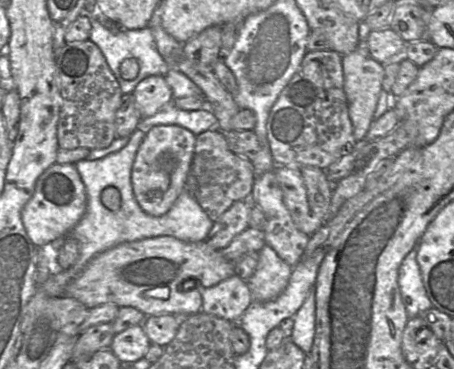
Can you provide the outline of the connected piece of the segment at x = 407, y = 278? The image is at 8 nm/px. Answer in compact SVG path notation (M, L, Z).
M414 248L402 261L398 272L398 286L409 318L433 308L425 292L416 256L417 249Z

